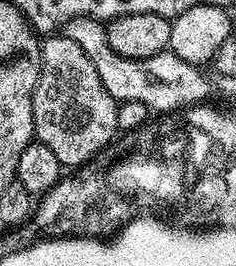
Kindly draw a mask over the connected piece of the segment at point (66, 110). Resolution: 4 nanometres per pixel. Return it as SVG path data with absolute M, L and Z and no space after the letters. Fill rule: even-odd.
M47 36L43 47L37 50L39 56L39 79L33 92L33 124L35 138L45 144L57 156L57 160L65 168L71 166L87 166L96 154L116 141L119 125L117 124L117 108L119 103L109 92L105 92L105 84L101 84L101 76L97 76L97 68L89 56L73 40L62 36Z

